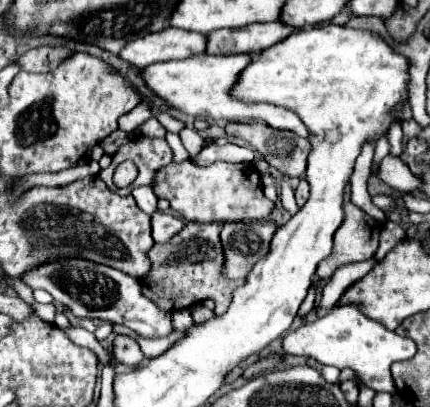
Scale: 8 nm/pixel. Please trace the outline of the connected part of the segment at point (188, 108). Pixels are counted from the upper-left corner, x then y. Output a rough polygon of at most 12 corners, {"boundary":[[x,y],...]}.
{"boundary":[[254,53],[154,63],[142,77],[188,115],[264,121],[308,137],[294,111],[232,97]]}

